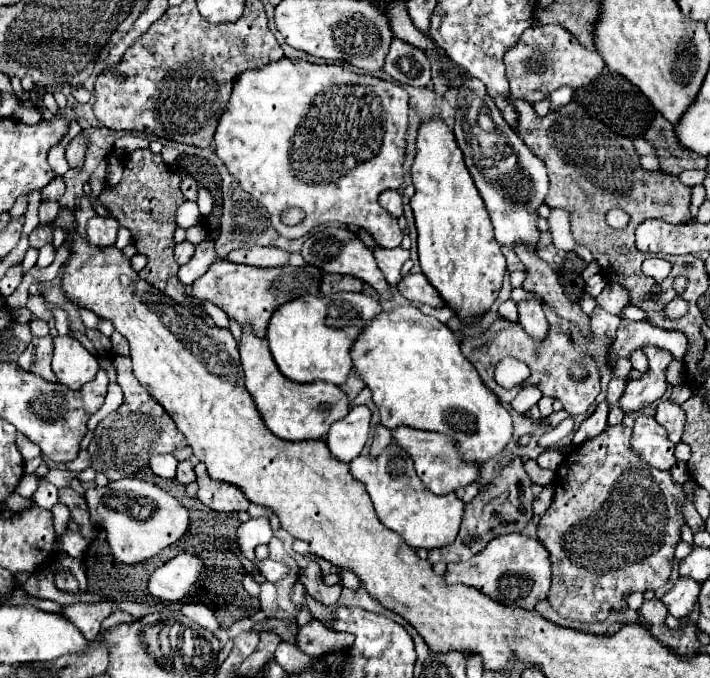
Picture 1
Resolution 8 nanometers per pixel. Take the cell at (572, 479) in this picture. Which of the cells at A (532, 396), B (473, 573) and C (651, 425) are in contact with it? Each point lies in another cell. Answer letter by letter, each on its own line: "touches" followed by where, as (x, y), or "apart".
A: apart
B: touches (550, 565)
C: touches (640, 458)

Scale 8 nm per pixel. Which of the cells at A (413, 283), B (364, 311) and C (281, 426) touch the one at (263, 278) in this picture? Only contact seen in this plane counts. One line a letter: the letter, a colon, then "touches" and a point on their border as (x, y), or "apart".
A: apart
B: touches (283, 304)
C: touches (253, 332)

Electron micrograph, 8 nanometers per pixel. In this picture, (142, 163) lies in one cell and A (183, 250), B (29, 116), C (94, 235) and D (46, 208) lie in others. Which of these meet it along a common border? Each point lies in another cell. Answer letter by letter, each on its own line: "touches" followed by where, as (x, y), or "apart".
A: touches (174, 256)
B: apart
C: touches (116, 219)
D: apart

